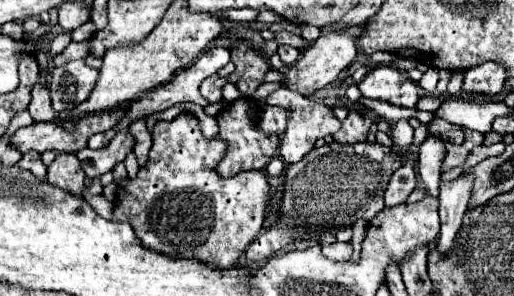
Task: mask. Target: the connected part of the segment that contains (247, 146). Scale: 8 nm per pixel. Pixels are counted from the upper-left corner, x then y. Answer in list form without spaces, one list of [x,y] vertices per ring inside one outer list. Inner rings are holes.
[[[241,97],[241,99],[233,101],[229,107],[225,107],[215,119],[219,123],[219,137],[227,145],[223,159],[215,167],[215,171],[221,177],[233,177],[237,173],[253,171],[253,169],[265,169],[269,165],[269,161],[273,159],[273,155],[279,147],[279,135],[277,133],[267,135],[261,129],[261,125],[259,125],[261,123],[261,107],[257,105],[257,101]]]

